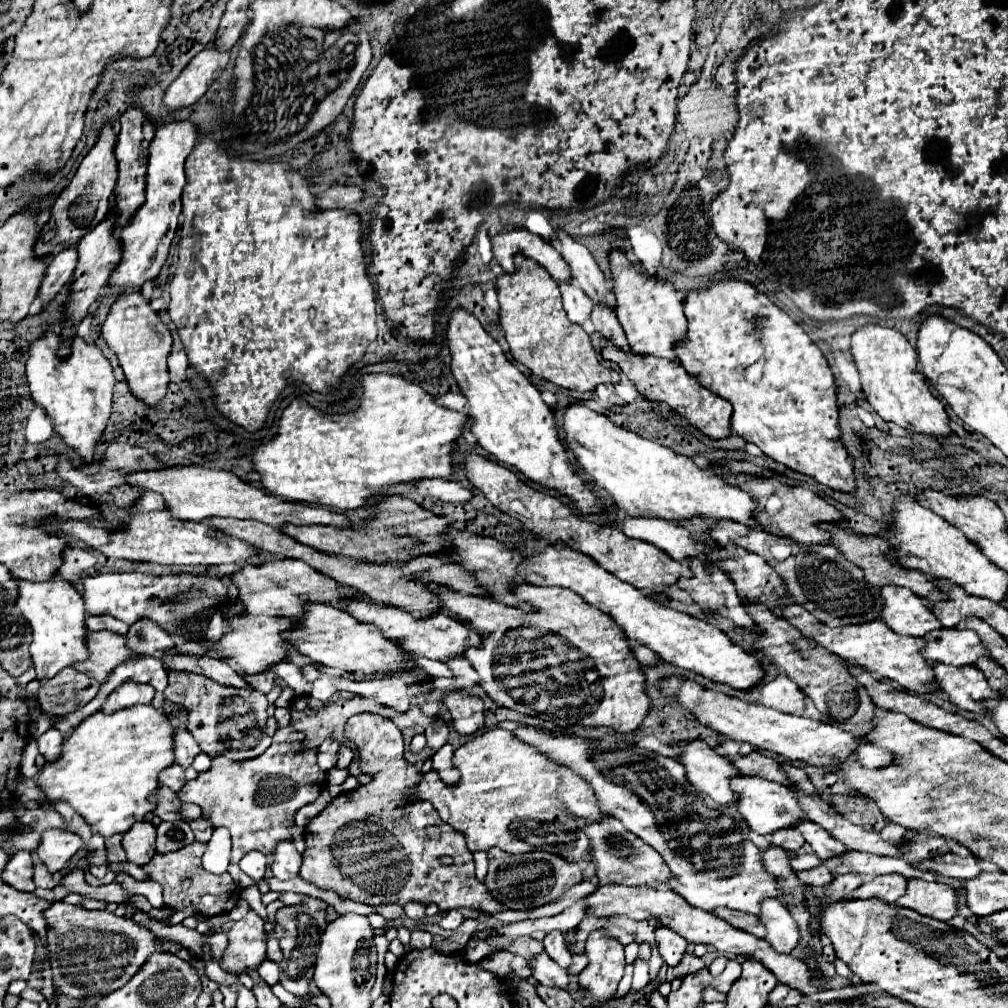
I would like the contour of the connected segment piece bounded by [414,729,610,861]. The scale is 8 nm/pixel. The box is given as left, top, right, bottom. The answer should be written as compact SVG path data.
M492 729L488 733L478 733L476 737L472 737L472 741L456 749L454 765L460 767L462 773L462 781L456 787L440 783L438 773L430 771L428 775L422 775L422 783L416 787L414 797L430 801L444 823L464 833L470 851L488 851L492 847L500 847L506 853L548 851L560 855L566 861L592 859L590 849L578 843L580 837L576 835L576 831L580 831L588 823L610 817L610 813L604 813L600 809L594 789L572 769L550 761L544 753L516 739L506 729Z

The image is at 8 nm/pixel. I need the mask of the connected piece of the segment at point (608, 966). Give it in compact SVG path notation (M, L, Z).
M598 929L586 941L586 957L590 963L578 975L580 989L590 991L598 1003L614 999L626 967L624 947L616 939L606 937L604 929Z

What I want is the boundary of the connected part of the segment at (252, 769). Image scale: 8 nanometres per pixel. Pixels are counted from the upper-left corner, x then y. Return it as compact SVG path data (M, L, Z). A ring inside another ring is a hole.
M290 725L284 729L278 729L274 733L274 741L270 749L266 749L260 757L248 759L248 761L230 761L224 755L216 757L212 761L212 769L206 773L200 773L198 779L188 781L184 789L178 793L182 803L196 803L202 807L202 817L210 819L214 827L226 827L232 833L232 850L230 864L238 864L244 853L248 851L262 851L272 853L276 843L280 839L290 839L290 827L294 825L294 815L304 803L312 803L320 791L326 787L326 771L322 771L316 763L318 751L304 751L300 743L304 743L306 735L292 729Z

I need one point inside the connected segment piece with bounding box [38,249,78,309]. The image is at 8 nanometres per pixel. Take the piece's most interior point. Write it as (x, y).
(60, 268)

